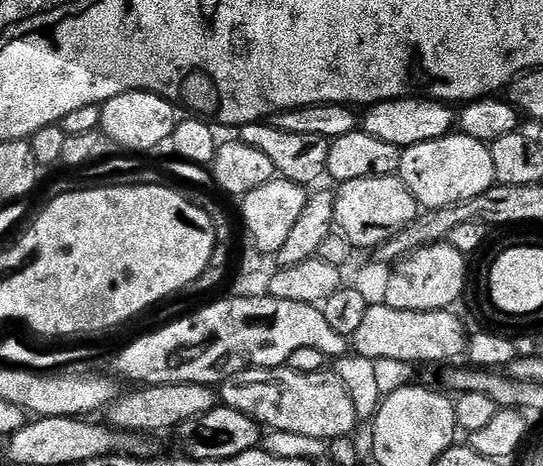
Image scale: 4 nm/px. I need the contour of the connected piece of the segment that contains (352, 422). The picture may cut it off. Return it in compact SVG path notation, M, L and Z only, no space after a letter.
M281 366L265 374L261 369L251 368L248 372L239 372L236 376L231 376L219 385L218 396L223 407L233 408L252 417L265 429L277 428L278 431L289 432L292 436L309 436L312 440L335 442L341 438L351 437L353 435L351 432L358 425L355 404L350 393L339 376L331 371L328 373L328 370L298 373L292 368Z

